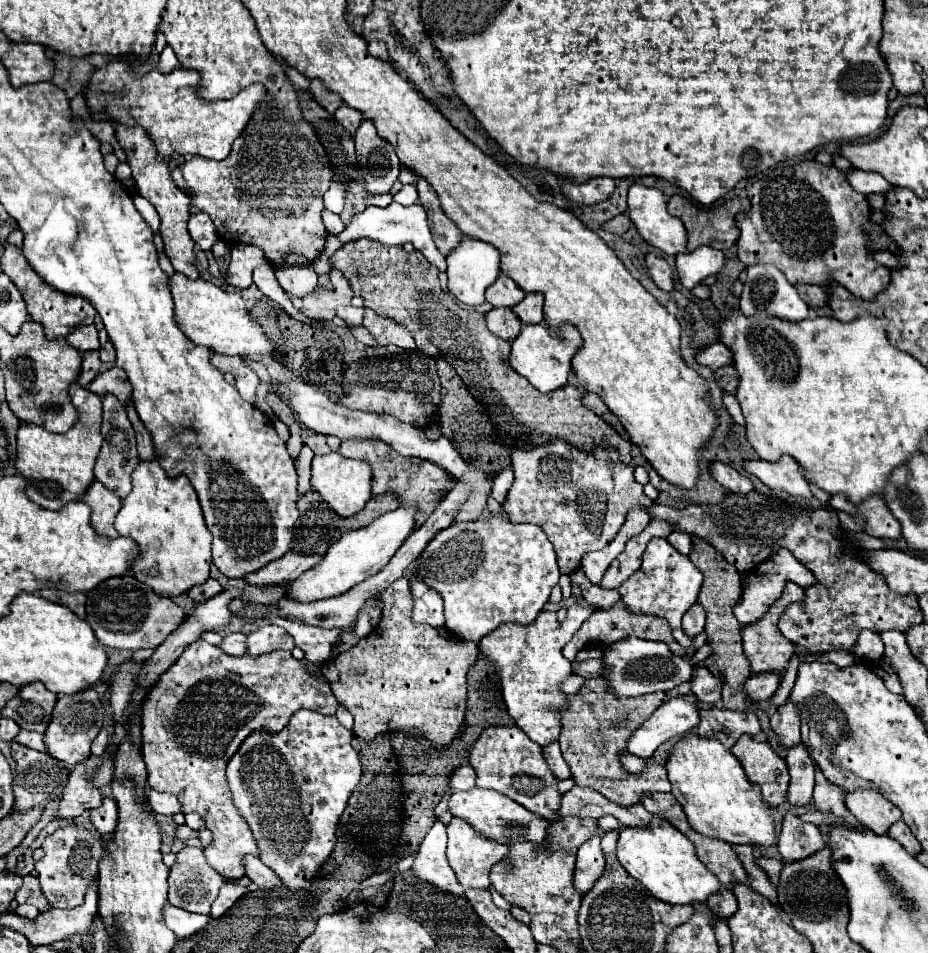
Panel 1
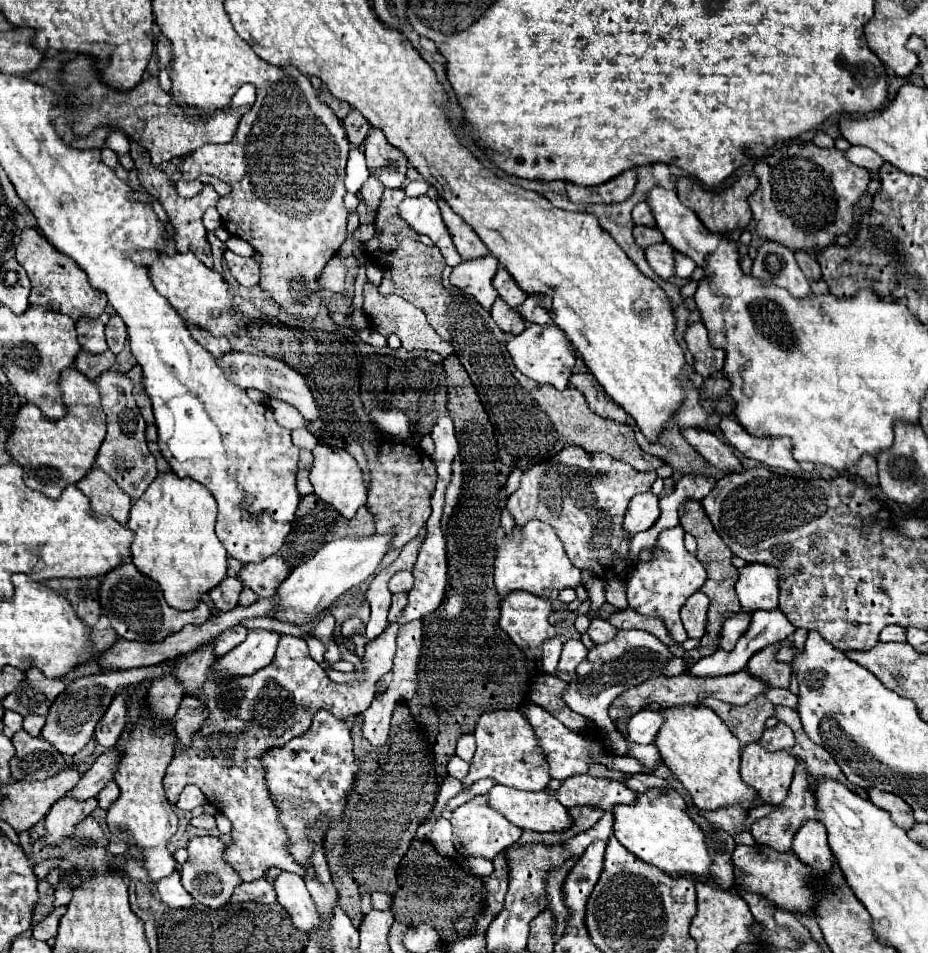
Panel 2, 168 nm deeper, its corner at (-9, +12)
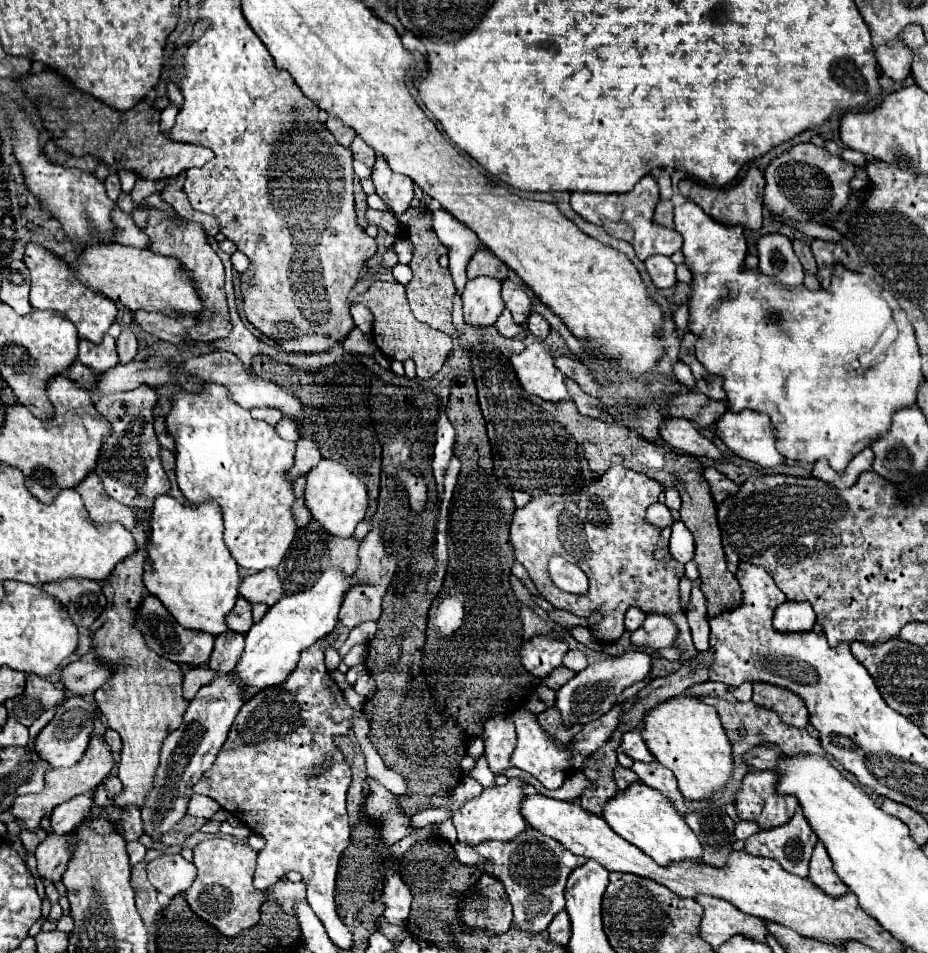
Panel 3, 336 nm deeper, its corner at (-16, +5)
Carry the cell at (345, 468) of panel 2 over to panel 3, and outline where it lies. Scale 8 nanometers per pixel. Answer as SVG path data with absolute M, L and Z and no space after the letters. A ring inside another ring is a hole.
M320 460L316 468L308 472L308 482L306 482L306 506L310 508L312 516L334 536L348 538L354 534L356 524L364 518L366 508L368 508L368 494L366 486L360 482L360 478L352 472L348 472L346 466L334 462L334 460Z

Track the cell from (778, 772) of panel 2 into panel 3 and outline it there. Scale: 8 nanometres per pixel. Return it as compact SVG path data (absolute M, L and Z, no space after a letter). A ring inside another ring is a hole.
M774 770L748 772L734 802L738 816L744 820L756 820L760 828L786 824L794 816L798 800L788 794L778 794L778 780L780 776Z

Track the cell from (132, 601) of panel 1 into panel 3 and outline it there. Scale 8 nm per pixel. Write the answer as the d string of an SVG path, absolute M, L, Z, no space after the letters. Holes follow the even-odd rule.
M144 596L140 606L136 608L136 620L134 620L134 628L138 628L148 644L148 648L152 648L156 654L176 662L176 664L206 664L210 658L210 652L214 648L214 636L202 630L188 630L182 628L180 624L176 624L176 620L172 618L172 614L164 608L164 604L154 598L154 596Z

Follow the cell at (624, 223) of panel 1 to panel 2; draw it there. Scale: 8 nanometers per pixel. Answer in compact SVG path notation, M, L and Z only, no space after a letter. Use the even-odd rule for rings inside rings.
M647 201L639 203L633 207L633 223L635 225L647 225L647 227L655 227L655 219L653 219L653 211L649 207Z

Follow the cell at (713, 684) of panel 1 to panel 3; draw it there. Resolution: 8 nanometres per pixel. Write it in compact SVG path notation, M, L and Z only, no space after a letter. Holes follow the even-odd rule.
M784 602L776 608L772 626L778 632L810 632L816 622L808 602Z

